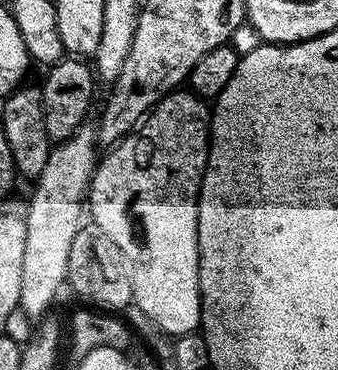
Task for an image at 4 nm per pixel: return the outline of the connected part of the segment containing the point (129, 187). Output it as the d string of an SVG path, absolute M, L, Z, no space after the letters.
M175 90L162 100L158 101L156 107L139 123L138 127L117 141L109 149L106 157L104 155L97 161L93 171L93 177L88 189L88 216L120 250L120 254L126 260L126 266L130 269L130 281L132 282L132 303L139 307L143 317L155 324L159 333L167 337L183 336L189 332L199 331L202 322L202 291L198 285L198 194L202 191L202 175L206 173L206 159L210 153L210 122L212 119L211 109L207 101L190 90Z

